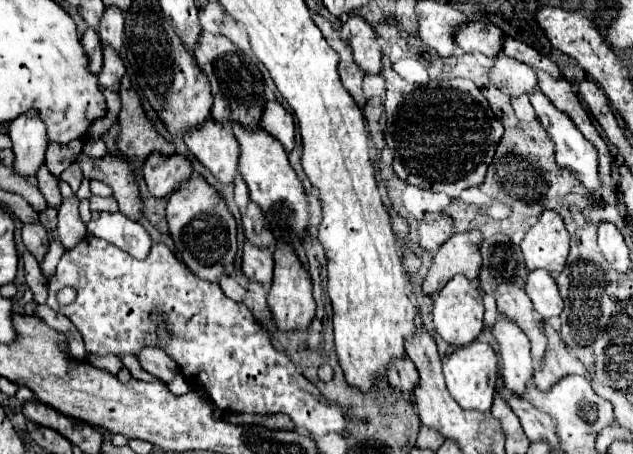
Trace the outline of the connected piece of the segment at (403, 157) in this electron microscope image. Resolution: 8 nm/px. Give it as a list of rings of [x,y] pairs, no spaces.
[[[381,68],[385,80],[385,142],[393,150],[395,174],[417,188],[445,192],[451,198],[467,188],[481,186],[487,160],[503,136],[503,124],[491,112],[487,100],[471,80],[455,78],[425,86],[409,84],[393,68]]]

